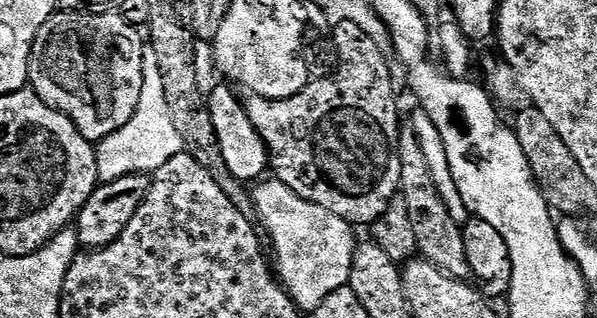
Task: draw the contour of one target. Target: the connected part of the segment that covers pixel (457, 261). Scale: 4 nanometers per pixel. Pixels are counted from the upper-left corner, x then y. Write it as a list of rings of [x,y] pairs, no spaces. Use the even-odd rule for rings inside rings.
[[[408,120],[401,123],[399,136],[399,168],[400,168],[400,196],[405,200],[408,208],[408,217],[411,227],[414,228],[414,237],[417,241],[416,249],[419,257],[432,266],[439,268],[443,274],[449,274],[452,278],[468,280],[472,278],[470,264],[466,260],[466,244],[464,243],[464,231],[461,223],[457,221],[453,213],[448,210],[448,205],[442,200],[437,186],[434,184],[430,174],[429,165],[426,163],[426,156],[422,153],[421,142],[417,138],[415,125]]]

